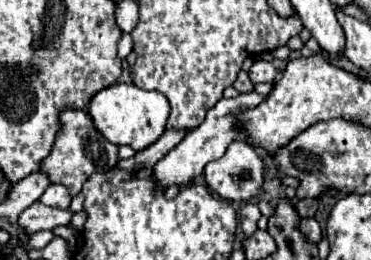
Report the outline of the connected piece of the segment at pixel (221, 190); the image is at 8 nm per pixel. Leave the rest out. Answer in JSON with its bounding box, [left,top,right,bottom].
[204,141,264,201]

